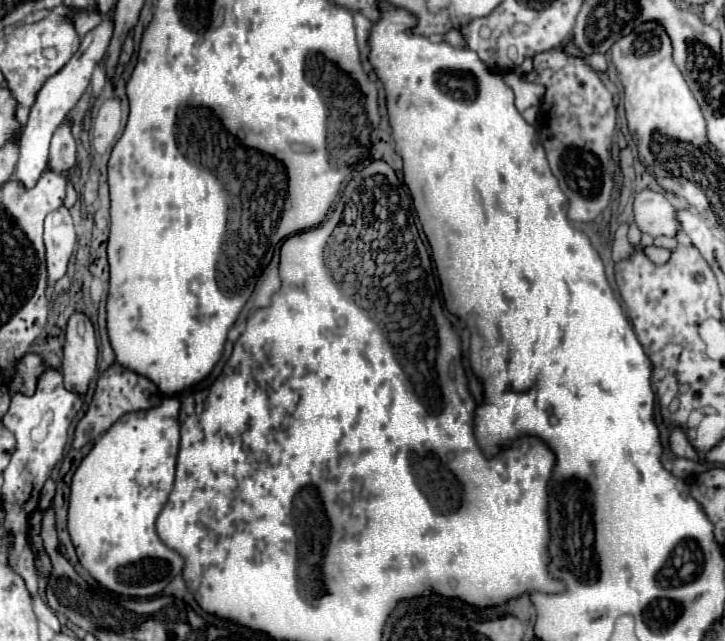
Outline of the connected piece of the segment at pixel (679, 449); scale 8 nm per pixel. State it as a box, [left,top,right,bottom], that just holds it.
[670,428,698,460]

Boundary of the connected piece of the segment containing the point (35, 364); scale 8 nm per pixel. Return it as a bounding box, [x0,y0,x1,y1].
[12,352,46,396]

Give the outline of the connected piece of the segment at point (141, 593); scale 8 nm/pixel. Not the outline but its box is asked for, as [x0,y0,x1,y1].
[68,398,184,598]

